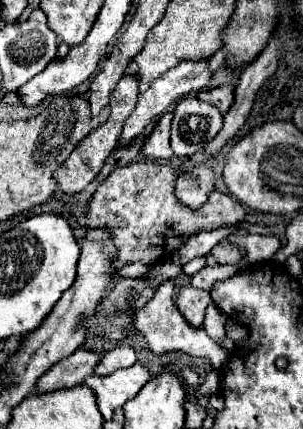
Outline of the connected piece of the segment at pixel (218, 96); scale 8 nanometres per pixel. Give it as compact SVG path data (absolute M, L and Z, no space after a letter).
M227 83L227 85L219 85L215 89L209 89L209 91L199 91L197 99L211 103L217 109L221 109L221 113L225 113L233 103L233 91L235 91L235 85Z

